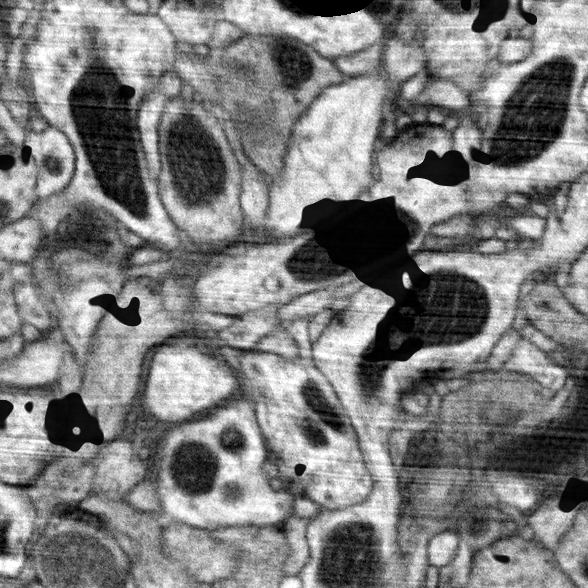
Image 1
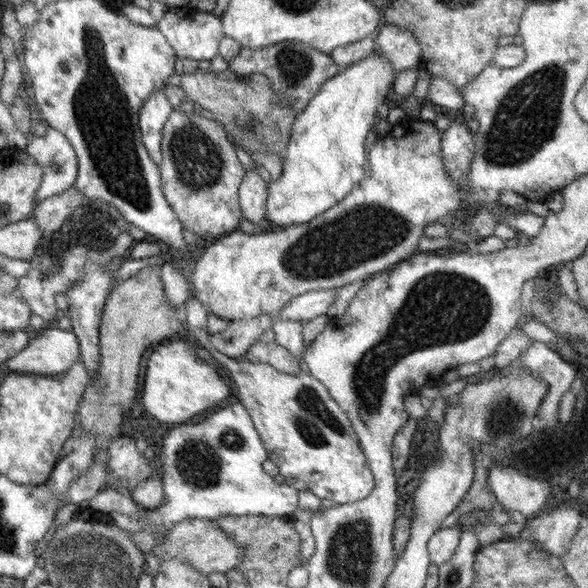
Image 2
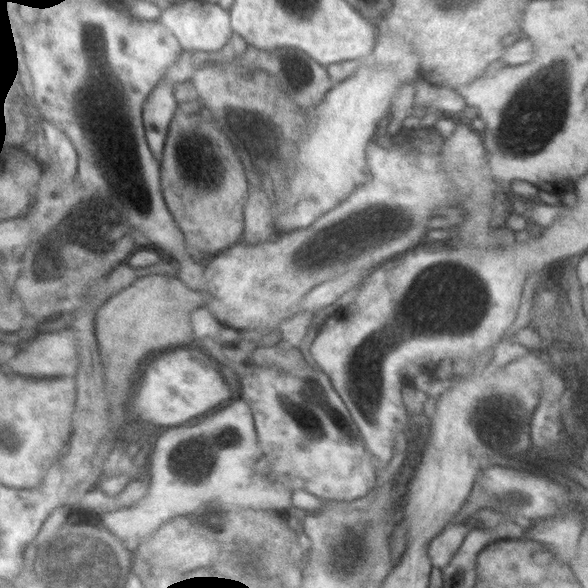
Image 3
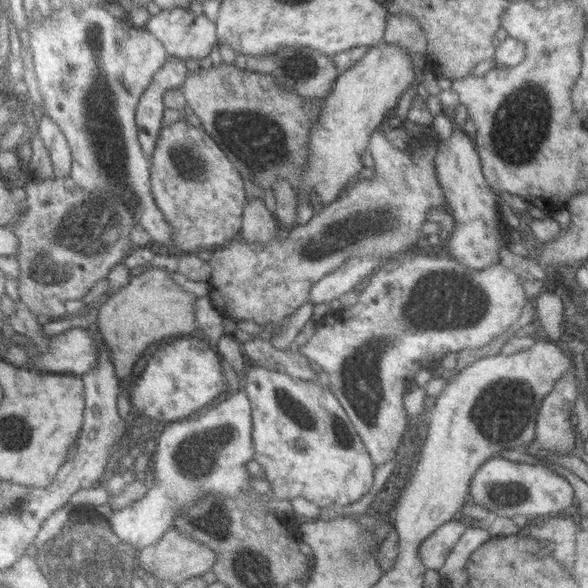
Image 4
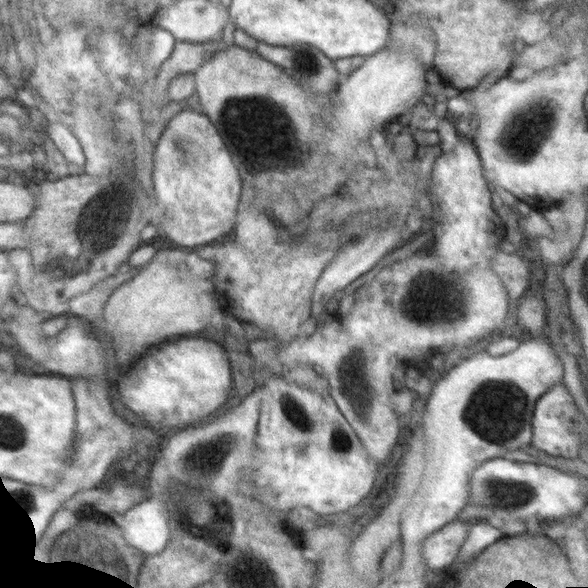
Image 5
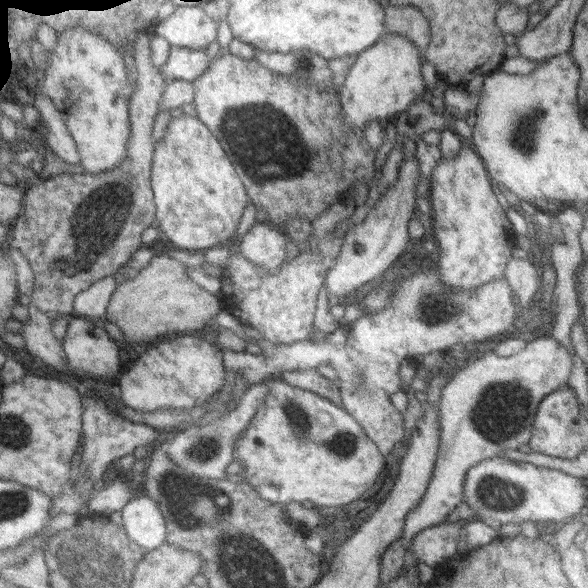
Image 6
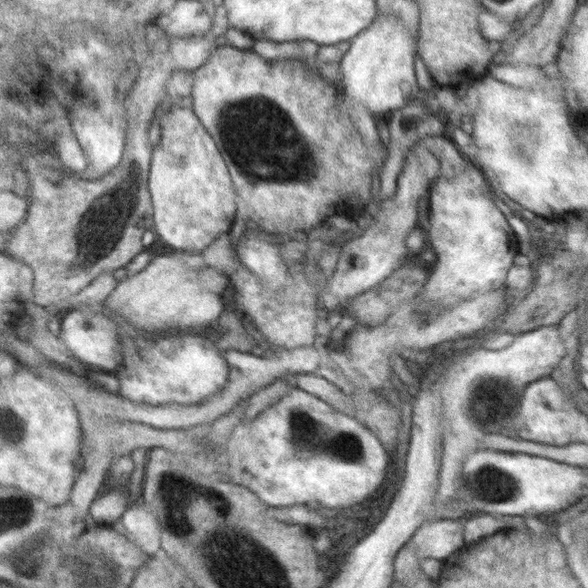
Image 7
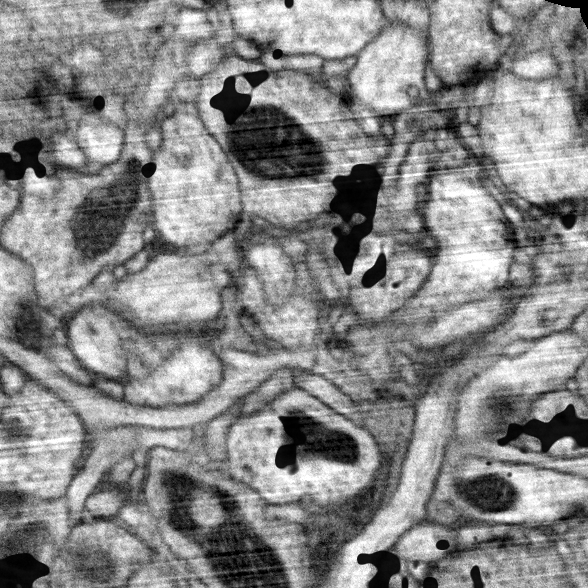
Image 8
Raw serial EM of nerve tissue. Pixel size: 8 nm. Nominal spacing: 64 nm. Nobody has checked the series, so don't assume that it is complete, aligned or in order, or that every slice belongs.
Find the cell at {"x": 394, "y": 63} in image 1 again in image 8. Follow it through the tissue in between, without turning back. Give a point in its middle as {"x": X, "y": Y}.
{"x": 415, "y": 11}

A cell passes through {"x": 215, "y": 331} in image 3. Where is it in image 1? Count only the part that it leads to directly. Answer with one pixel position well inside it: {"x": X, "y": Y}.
{"x": 313, "y": 440}

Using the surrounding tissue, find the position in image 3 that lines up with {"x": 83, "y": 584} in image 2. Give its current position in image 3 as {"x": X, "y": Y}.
{"x": 72, "y": 585}

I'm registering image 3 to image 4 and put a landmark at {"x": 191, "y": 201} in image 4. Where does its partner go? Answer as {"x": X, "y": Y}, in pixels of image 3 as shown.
{"x": 196, "y": 203}

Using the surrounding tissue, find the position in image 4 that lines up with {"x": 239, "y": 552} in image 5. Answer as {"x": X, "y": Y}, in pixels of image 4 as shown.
{"x": 237, "y": 540}

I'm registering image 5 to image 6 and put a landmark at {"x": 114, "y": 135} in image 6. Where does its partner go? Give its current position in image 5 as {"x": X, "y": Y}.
{"x": 118, "y": 133}

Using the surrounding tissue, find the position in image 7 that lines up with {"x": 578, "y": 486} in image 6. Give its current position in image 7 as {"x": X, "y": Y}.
{"x": 574, "y": 475}

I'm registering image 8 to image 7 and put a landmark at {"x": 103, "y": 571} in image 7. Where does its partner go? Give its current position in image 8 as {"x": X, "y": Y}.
{"x": 99, "y": 563}

